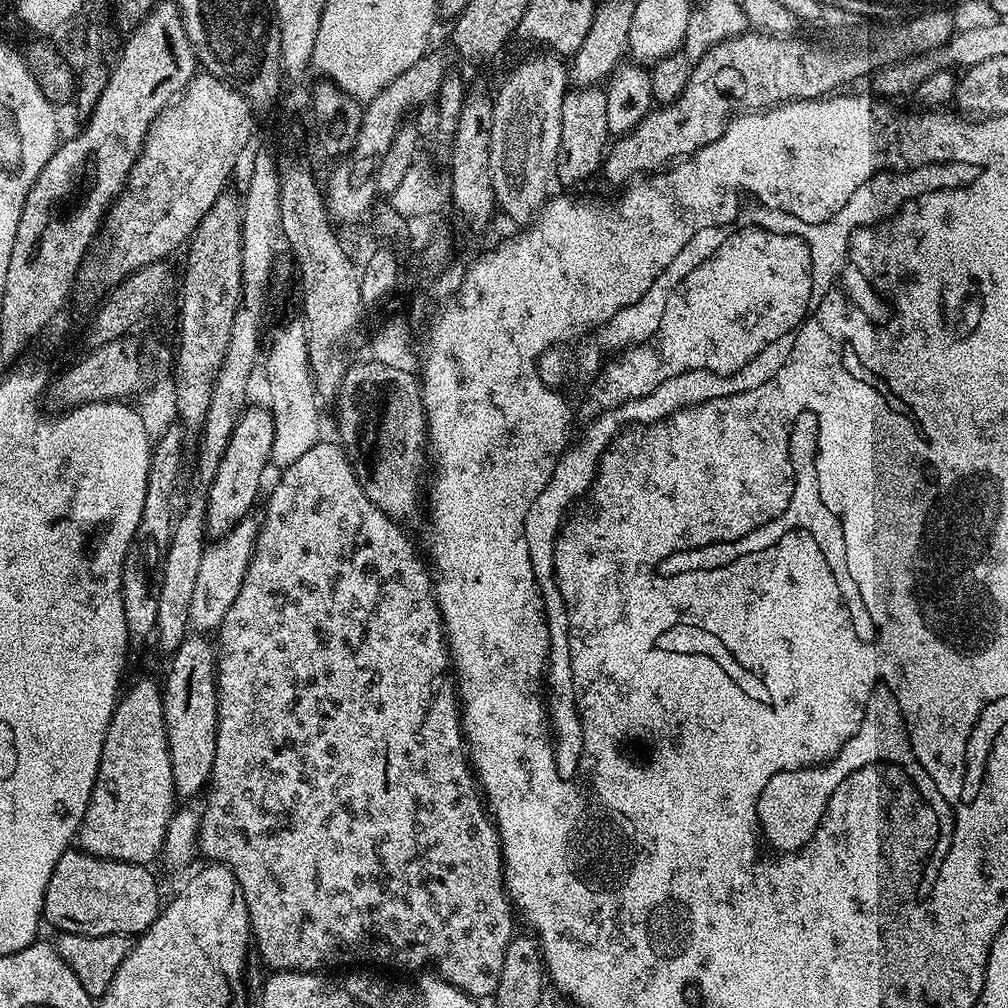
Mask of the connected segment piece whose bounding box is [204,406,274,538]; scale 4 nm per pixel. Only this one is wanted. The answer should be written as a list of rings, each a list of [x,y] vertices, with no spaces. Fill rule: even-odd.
[[[245,407],[240,413],[238,422],[230,434],[230,442],[222,454],[222,462],[218,462],[218,474],[214,474],[214,482],[206,490],[206,503],[204,505],[204,523],[209,537],[222,537],[235,527],[240,520],[249,515],[248,512],[256,504],[256,495],[260,492],[260,479],[264,476],[264,467],[269,467],[274,444],[274,418],[267,407]]]

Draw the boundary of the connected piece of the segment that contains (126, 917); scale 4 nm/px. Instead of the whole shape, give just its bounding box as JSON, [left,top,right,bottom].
[43,850,162,937]

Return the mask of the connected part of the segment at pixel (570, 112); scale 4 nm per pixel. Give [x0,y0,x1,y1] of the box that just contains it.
[555,86,609,184]

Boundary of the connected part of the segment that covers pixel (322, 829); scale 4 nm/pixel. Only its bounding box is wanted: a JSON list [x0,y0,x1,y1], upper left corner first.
[196,438,514,998]

